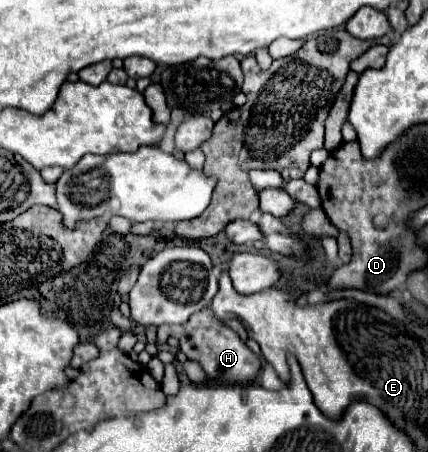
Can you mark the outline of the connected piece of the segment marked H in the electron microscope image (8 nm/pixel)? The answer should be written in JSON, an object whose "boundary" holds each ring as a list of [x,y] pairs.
{"boundary":[[[200,310],[200,314],[192,314],[192,318],[184,324],[184,332],[180,336],[180,350],[190,358],[200,362],[204,372],[214,382],[252,382],[260,372],[260,358],[240,340],[240,336],[222,324],[212,310]]]}

